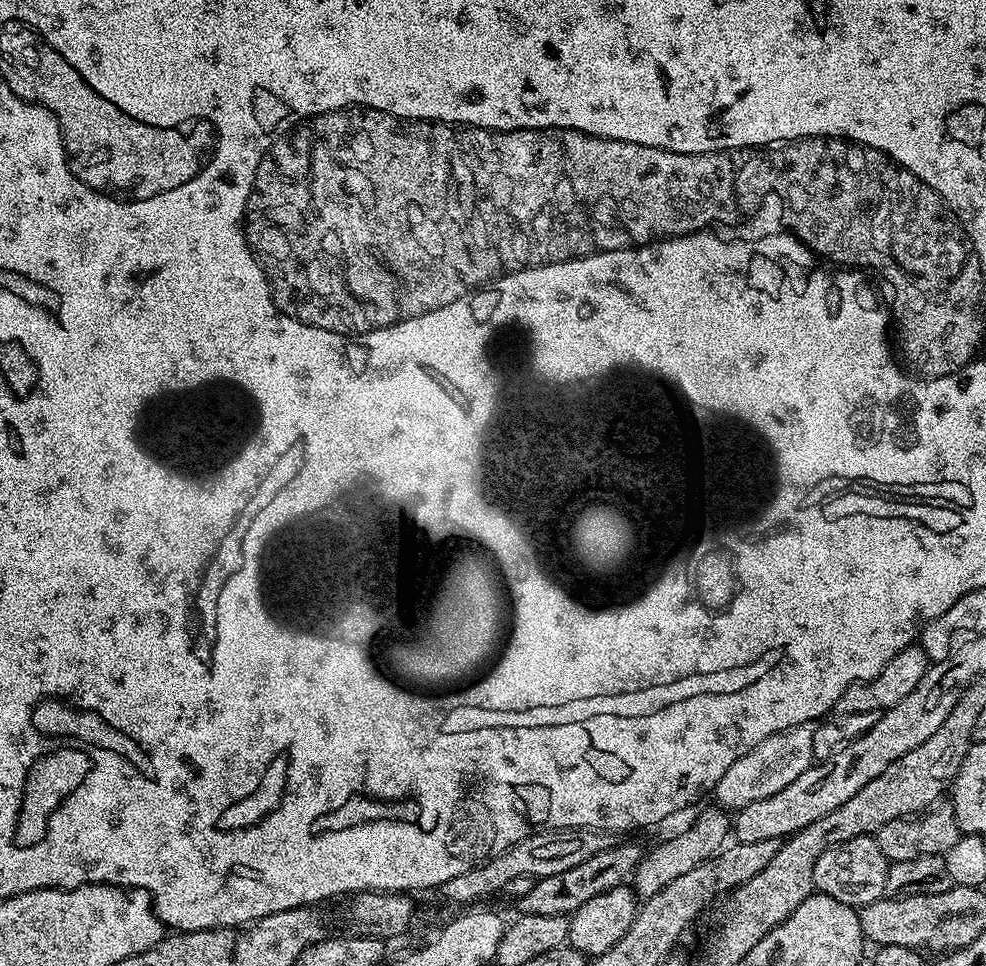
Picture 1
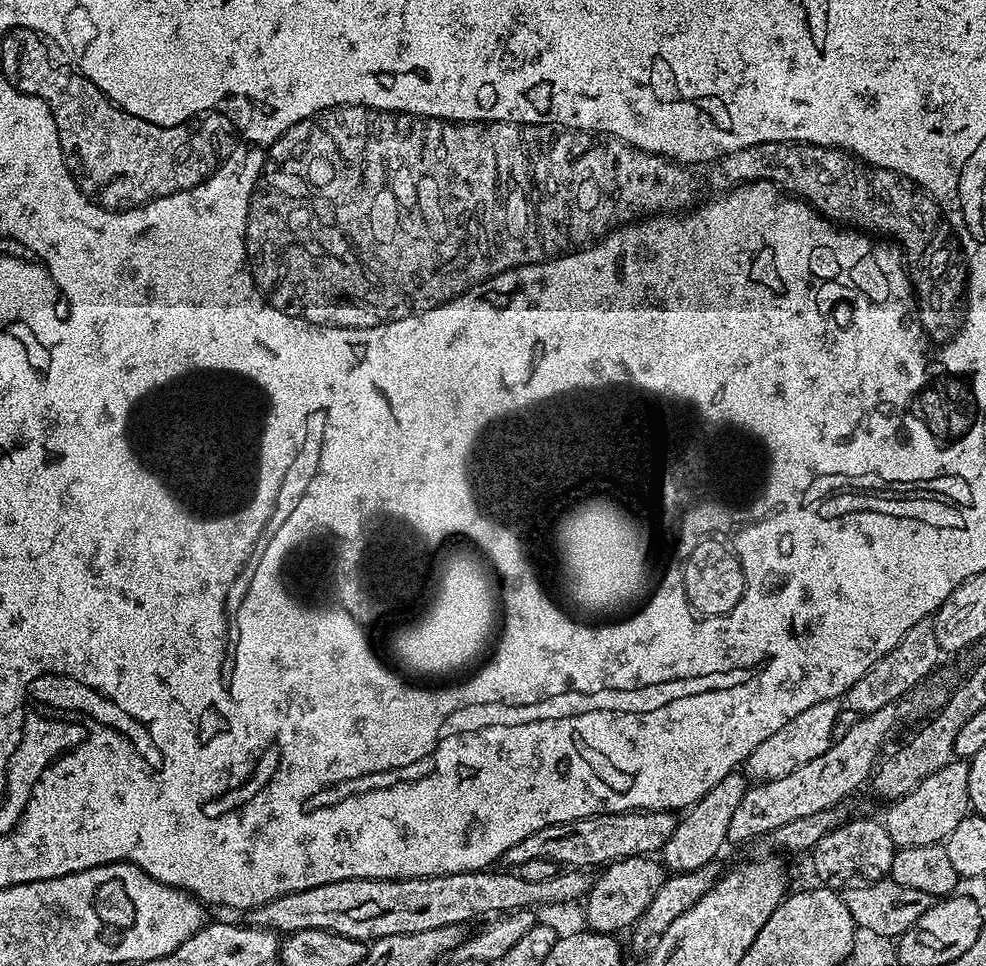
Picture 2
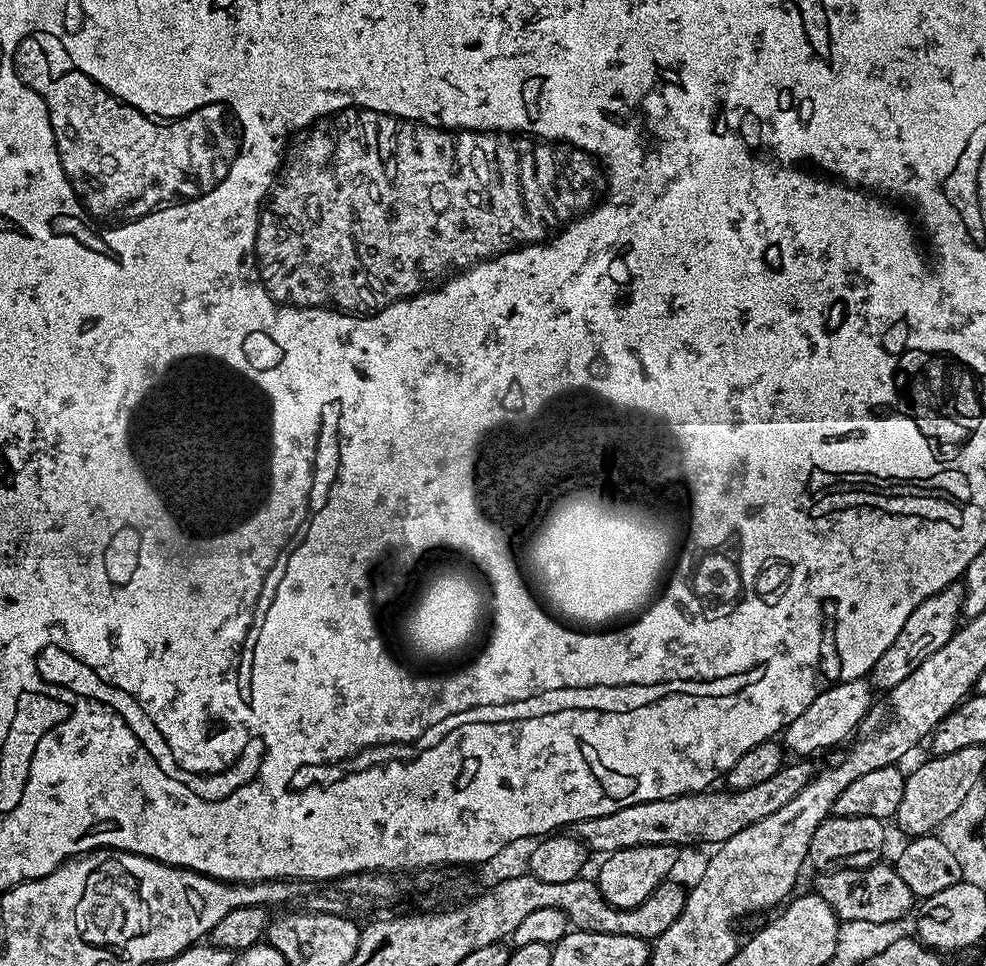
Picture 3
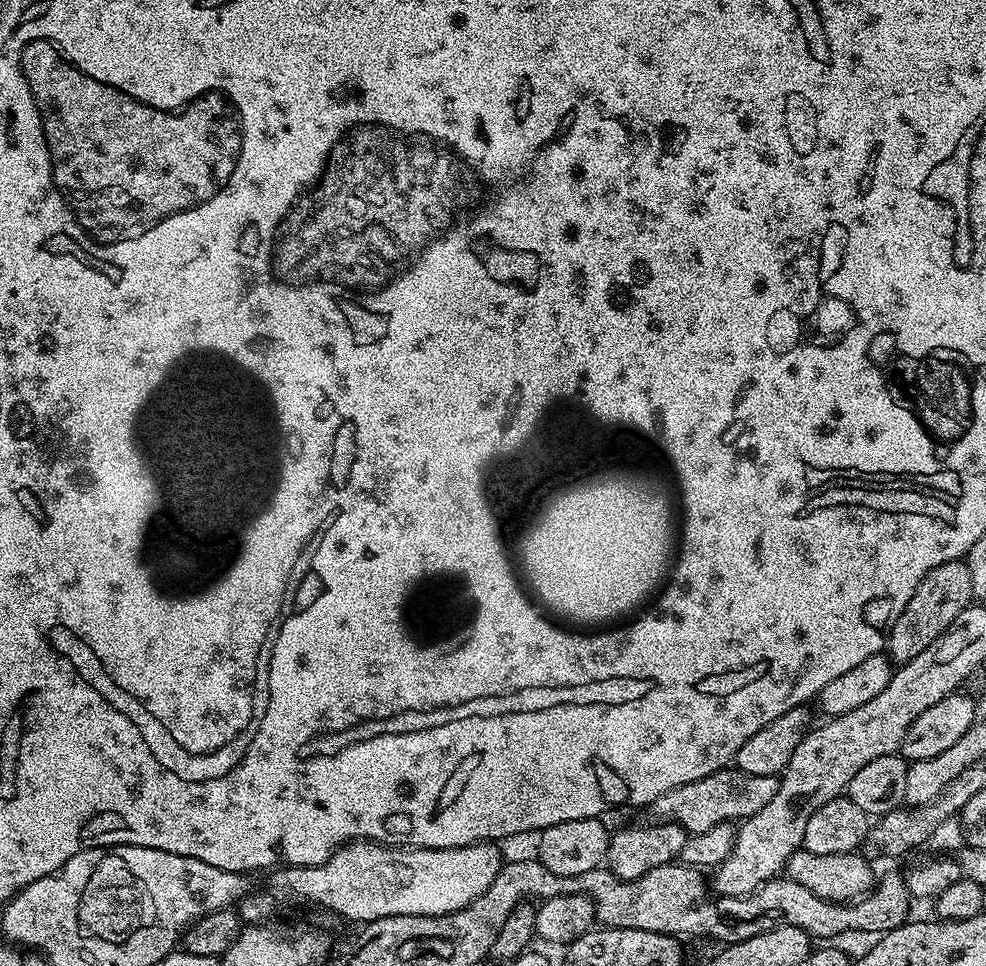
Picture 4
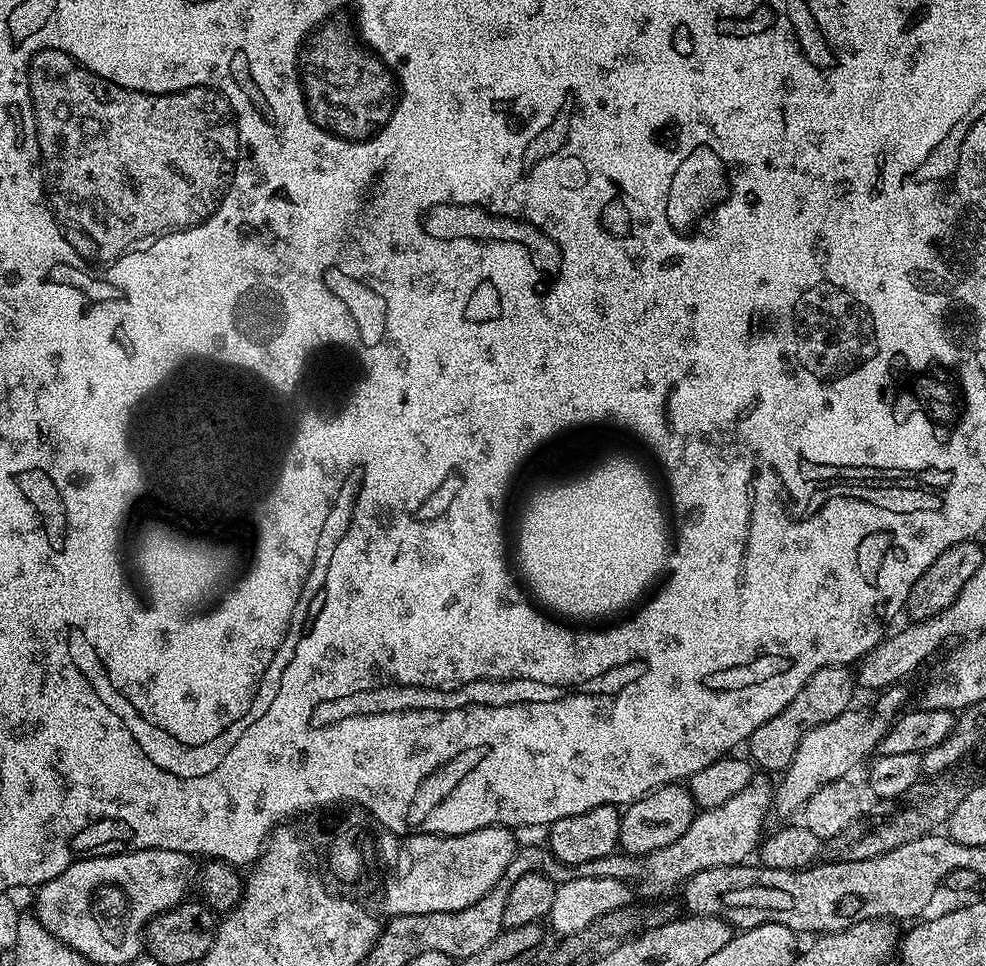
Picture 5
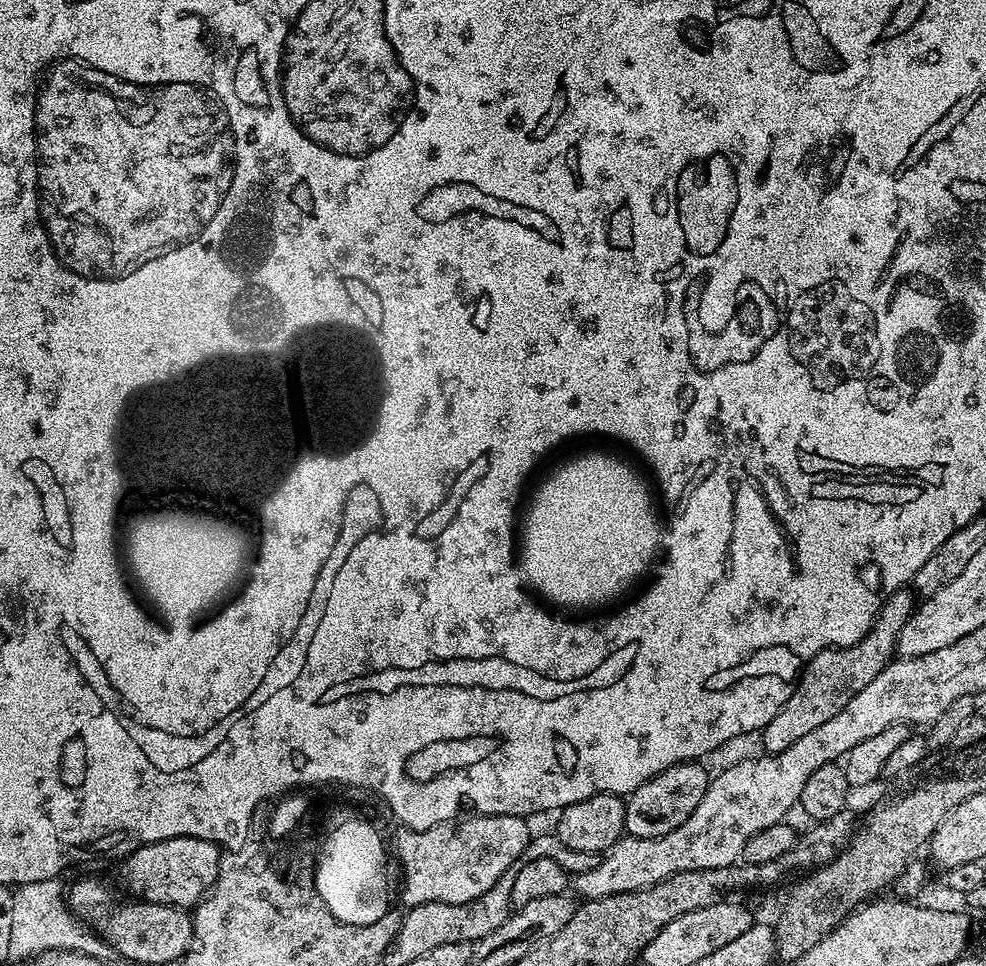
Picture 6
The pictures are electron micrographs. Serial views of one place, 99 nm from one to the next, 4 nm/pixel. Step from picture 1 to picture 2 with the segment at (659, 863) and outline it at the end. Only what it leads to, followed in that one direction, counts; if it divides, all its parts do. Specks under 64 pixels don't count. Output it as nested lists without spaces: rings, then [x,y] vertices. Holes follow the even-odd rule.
[[[743,771],[726,774],[726,778],[718,782],[718,786],[710,786],[702,799],[677,819],[674,834],[670,834],[670,842],[666,842],[662,849],[662,863],[669,873],[698,870],[698,866],[706,866],[706,862],[721,855],[719,852],[723,850],[724,844],[729,843],[727,827],[730,818],[734,810],[738,810],[738,802],[742,802],[749,787],[749,781]]]

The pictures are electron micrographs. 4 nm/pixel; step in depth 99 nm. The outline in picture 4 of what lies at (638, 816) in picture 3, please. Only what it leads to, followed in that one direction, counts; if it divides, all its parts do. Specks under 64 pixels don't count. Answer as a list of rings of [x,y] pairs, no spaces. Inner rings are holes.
[[[729,766],[719,768],[714,774],[706,774],[706,778],[698,778],[698,782],[686,782],[686,786],[678,786],[674,790],[666,790],[650,805],[652,820],[682,826],[690,834],[699,834],[719,824],[743,822],[749,816],[758,814],[774,794],[778,794],[780,776],[766,774],[746,774],[741,768]]]

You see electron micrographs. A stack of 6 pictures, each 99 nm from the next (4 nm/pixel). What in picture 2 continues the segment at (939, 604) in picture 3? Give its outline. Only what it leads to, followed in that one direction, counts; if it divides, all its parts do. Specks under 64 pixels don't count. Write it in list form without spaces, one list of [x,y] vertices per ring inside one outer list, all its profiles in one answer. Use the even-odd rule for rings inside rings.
[[[931,619],[915,623],[897,646],[883,655],[870,671],[854,682],[854,686],[848,688],[844,695],[845,707],[857,714],[868,715],[907,697],[925,681],[923,679],[935,668],[939,658],[942,658],[942,653],[937,644],[935,623]]]

